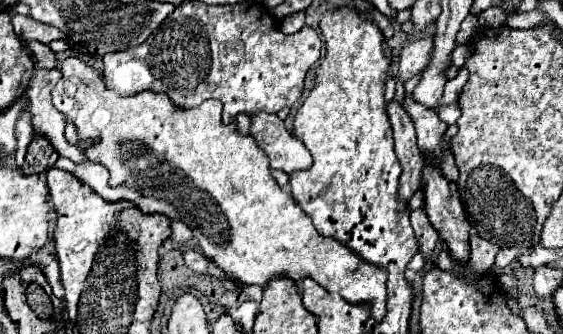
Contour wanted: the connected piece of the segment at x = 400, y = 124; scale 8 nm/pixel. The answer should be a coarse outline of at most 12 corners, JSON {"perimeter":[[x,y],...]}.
{"perimeter":[[388,104],[396,156],[402,164],[400,198],[422,184],[424,158],[412,118]]}

